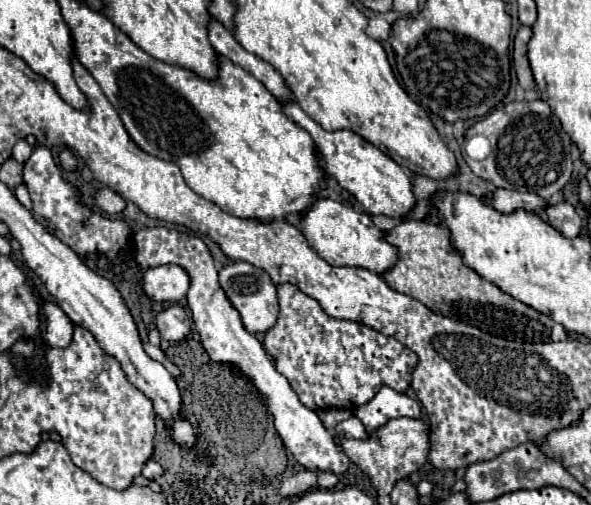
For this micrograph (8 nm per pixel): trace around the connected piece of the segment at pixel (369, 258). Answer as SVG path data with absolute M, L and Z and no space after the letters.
M318 199L308 209L308 213L304 213L300 227L312 249L330 265L362 267L372 273L384 275L398 261L398 249L386 241L384 233L372 223L370 215L356 211L354 207L348 207L344 203L332 199Z

